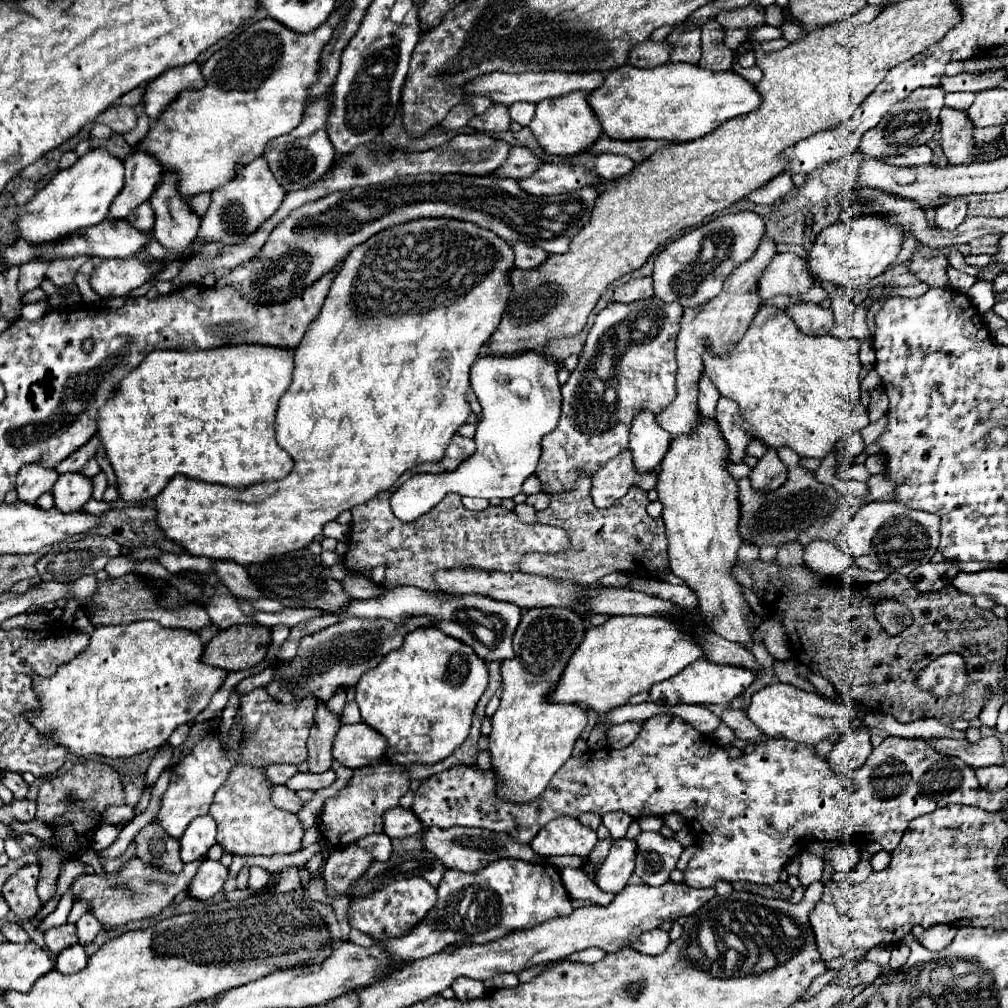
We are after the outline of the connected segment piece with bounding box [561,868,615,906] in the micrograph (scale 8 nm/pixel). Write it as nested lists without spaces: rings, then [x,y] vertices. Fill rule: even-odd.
[[[563,868],[561,878],[563,878],[563,884],[565,884],[565,888],[567,888],[567,892],[569,892],[571,898],[585,898],[587,900],[587,896],[589,896],[591,902],[597,902],[601,906],[607,906],[615,898],[614,894],[601,892],[597,888],[597,884],[591,880],[591,876],[583,874],[581,870]]]

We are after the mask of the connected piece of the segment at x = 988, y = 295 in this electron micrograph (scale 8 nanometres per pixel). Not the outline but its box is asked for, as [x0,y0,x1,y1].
[967,280,995,314]

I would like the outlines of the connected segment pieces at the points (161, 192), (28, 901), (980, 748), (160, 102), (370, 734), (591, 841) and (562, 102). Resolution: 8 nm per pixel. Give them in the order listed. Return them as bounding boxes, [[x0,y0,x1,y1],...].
[[149,174,199,252],[3,864,43,920],[925,736,1003,768],[143,62,203,120],[333,722,387,768],[531,818,597,858],[529,92,601,156]]

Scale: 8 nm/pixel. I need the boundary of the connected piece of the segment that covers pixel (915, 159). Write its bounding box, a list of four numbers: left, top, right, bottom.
[881,146,933,166]

